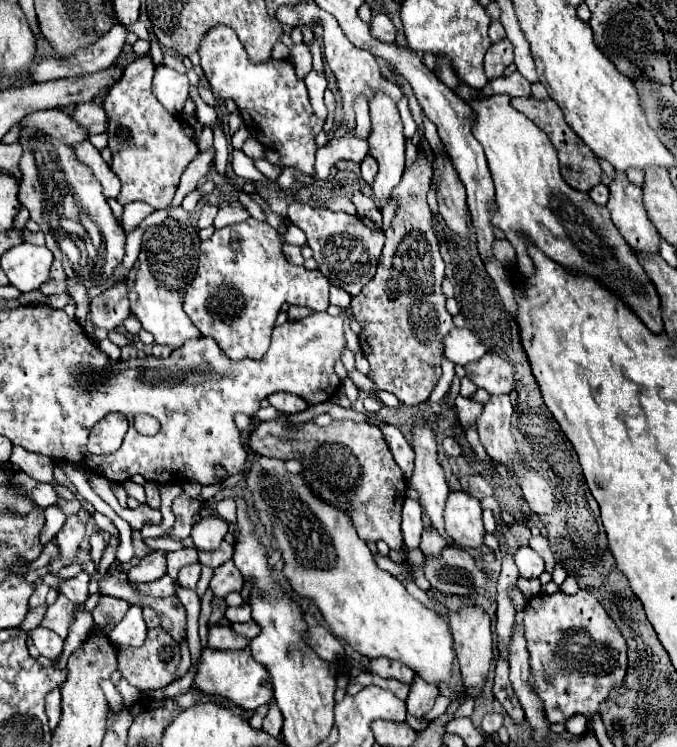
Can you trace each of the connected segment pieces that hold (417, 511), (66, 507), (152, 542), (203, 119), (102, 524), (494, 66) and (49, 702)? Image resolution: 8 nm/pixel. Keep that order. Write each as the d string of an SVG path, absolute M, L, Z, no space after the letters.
M407 498L403 504L403 538L405 538L405 546L411 548L419 548L419 540L421 540L421 532L423 532L423 524L421 524L421 516L423 510L419 506L419 502L415 502L413 498Z
M61 498L59 500L59 504L55 504L65 516L73 516L73 514L77 514L79 512L79 508L81 508L81 502L75 498L75 500L65 500L65 498Z
M168 535L159 538L149 538L143 541L153 550L176 551L184 548L180 541L176 541Z
M191 86L191 98L197 102L197 122L201 124L201 126L209 126L211 130L215 128L215 122L217 122L217 112L215 112L215 108L211 108L211 106L207 106L201 98L199 98L199 94L197 94L197 90Z
M95 512L95 514L93 514L93 520L95 520L95 524L99 526L99 530L111 532L111 534L115 534L115 536L119 534L119 532L117 532L117 528L113 526L113 522L111 522L111 520L109 520L105 514L101 514L101 512Z
M503 38L495 44L491 44L491 48L485 54L485 74L489 80L495 80L499 76L503 76L505 68L513 64L513 44L511 40Z
M55 690L55 694L47 694L45 698L45 712L49 718L49 728L57 728L57 722L61 720L61 694Z

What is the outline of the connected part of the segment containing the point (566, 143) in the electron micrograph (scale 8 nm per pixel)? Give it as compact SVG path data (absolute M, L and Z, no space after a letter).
M527 96L527 98L511 98L511 106L515 110L523 112L529 120L533 120L543 132L547 132L549 140L553 142L553 146L559 152L563 180L571 188L577 188L581 192L589 192L593 186L601 184L603 170L599 166L597 156L591 152L591 148L587 148L587 144L583 144L583 140L579 140L579 136L575 136L575 132L571 132L571 126L563 120L563 112L559 112L559 106L555 106L555 102L551 98L545 98L545 100L535 100L533 96Z

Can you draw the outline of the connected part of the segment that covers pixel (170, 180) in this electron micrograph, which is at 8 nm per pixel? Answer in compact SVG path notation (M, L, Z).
M141 56L141 58L133 60L127 66L127 70L123 72L121 80L115 82L115 86L109 90L103 108L105 108L107 118L109 118L109 126L107 126L109 144L107 144L107 148L113 154L111 170L121 180L121 192L117 196L117 202L125 206L129 202L141 200L141 202L147 202L153 208L161 210L161 208L167 208L171 204L171 200L179 188L179 178L185 172L185 168L191 164L191 160L199 154L199 148L197 148L195 140L191 136L187 136L185 122L179 116L169 114L153 96L153 92L151 92L153 72L155 72L155 64L153 64L151 56Z

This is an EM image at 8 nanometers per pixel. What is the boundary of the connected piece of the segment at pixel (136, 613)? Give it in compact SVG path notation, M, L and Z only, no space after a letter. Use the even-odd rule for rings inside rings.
M131 606L123 620L111 630L109 638L117 646L141 646L147 636L147 626L141 614L141 606Z

